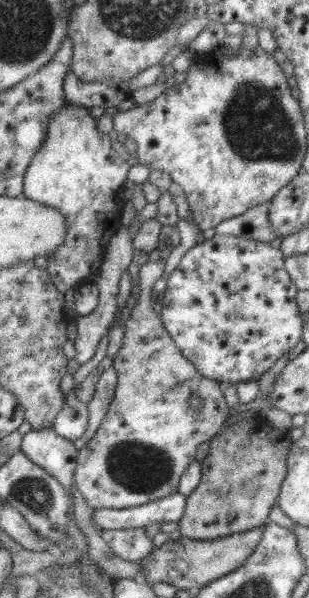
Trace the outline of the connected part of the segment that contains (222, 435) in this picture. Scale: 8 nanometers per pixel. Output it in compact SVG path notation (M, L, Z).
M263 416L220 429L208 441L208 454L200 462L200 483L185 497L185 508L177 521L181 537L212 540L266 523L287 473L287 437L287 431L278 431Z

